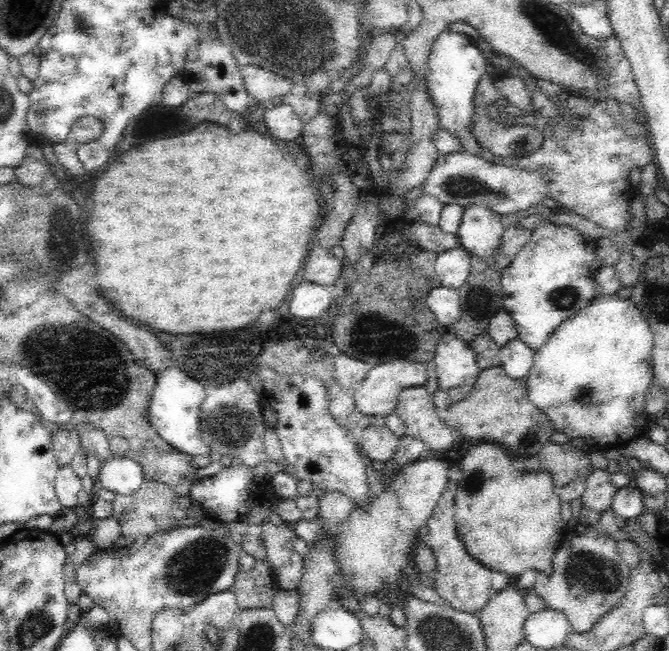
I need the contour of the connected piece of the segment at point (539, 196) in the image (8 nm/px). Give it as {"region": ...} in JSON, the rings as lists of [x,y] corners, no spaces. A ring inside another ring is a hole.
{"region":[[[462,150],[452,154],[438,155],[434,167],[423,186],[423,191],[434,196],[443,206],[484,203],[498,215],[507,215],[538,207],[549,192],[549,180],[540,172],[528,168],[490,163],[471,151]]]}

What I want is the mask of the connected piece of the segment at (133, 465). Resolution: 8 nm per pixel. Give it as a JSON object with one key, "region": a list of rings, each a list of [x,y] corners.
{"region":[[[108,457],[102,464],[98,479],[104,489],[116,495],[131,495],[144,482],[141,464],[127,457]]]}

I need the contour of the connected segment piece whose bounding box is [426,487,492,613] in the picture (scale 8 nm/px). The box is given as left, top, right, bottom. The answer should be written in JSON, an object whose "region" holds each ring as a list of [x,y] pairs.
{"region":[[[446,487],[442,496],[427,520],[429,547],[436,557],[436,570],[432,573],[434,590],[445,600],[445,603],[460,612],[474,613],[483,608],[489,601],[491,591],[491,570],[478,560],[473,559],[460,541],[454,520],[454,496],[456,490]]]}

